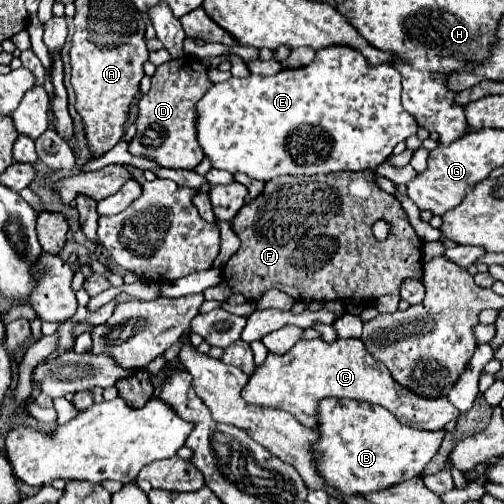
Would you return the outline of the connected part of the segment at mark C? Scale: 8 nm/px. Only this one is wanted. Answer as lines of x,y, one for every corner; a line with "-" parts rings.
323,340
297,342
285,356
267,354
267,360
261,368
255,368
255,374
249,378
249,384
243,392
249,404
281,408
293,414
303,426
317,426
319,402
323,398
353,398
363,402
373,402
387,408
401,424
419,428
419,430
441,430
447,422
457,420
459,410
449,402
447,396
423,398
399,382
395,382
385,364
379,364
363,346
361,340
337,340
325,344

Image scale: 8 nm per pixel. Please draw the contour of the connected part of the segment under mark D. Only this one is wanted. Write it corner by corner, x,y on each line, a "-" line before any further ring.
183,56
157,66
151,78
151,90
139,100
137,134
129,142
129,152
139,158
149,158
163,168
193,170
201,160
197,136
193,136
195,104
213,86
207,78
207,66
195,58

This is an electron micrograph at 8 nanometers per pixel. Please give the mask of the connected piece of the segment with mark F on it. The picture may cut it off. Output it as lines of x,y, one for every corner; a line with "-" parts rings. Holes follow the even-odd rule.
335,172
319,176
277,176
267,180
263,192
249,200
245,208
231,220
233,232
241,240
241,248
229,258
223,268
223,278
233,292
243,294
249,302
259,300
267,290
277,288
295,300
349,300
357,298
363,304
371,304
385,294
397,294
405,278
421,278
421,246
423,242
415,234
407,220
399,200
383,192
375,184
375,172
-
359,180
359,194
351,192
351,184
-
385,220
391,224
389,236
379,242
373,236
373,224

